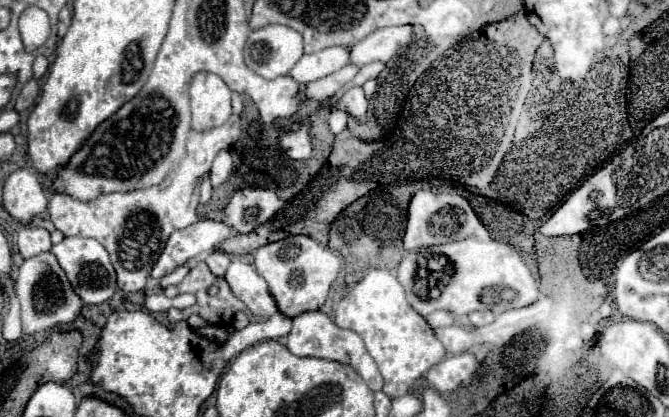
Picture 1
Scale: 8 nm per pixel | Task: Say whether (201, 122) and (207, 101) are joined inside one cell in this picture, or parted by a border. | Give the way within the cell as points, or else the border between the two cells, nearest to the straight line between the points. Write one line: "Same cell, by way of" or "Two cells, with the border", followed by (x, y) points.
Same cell, by way of (205, 112)

